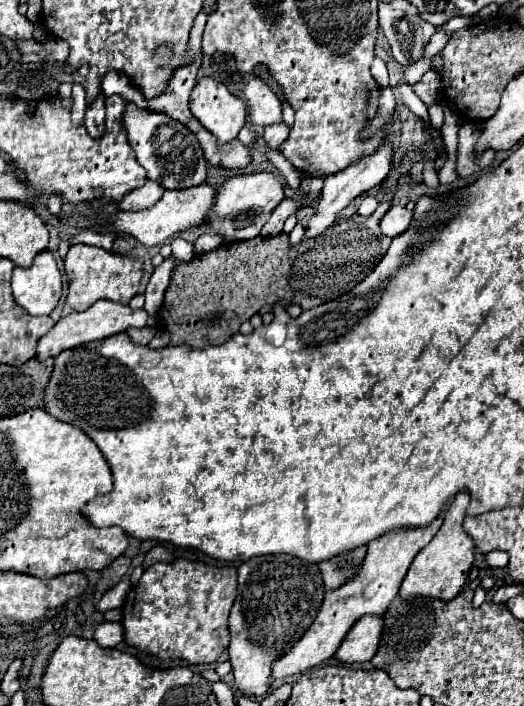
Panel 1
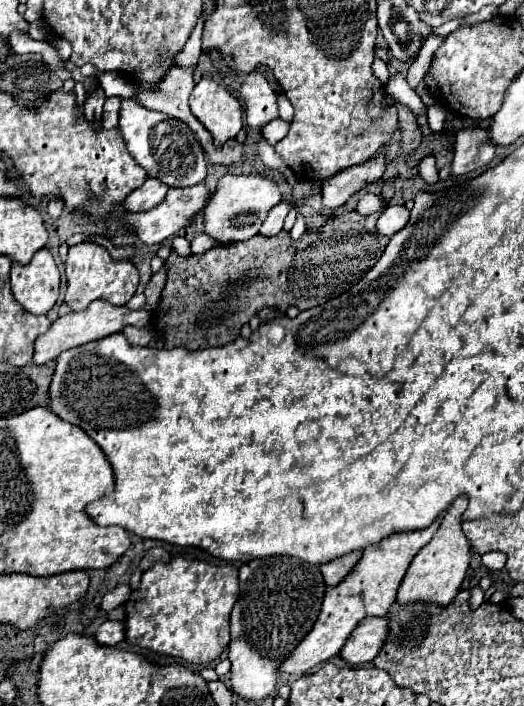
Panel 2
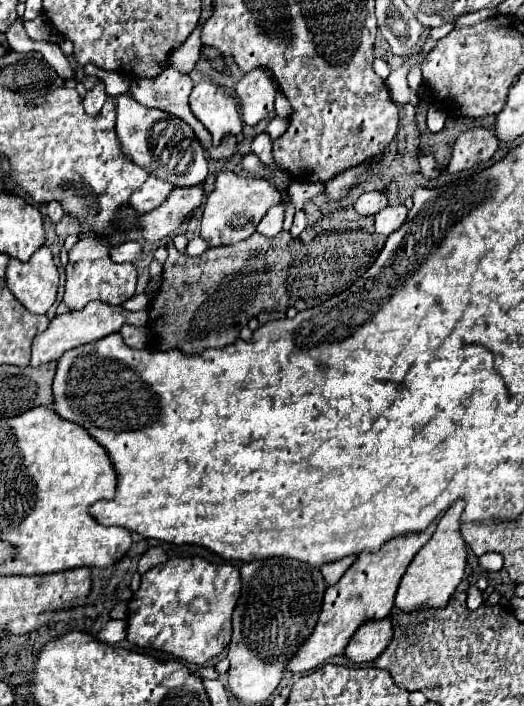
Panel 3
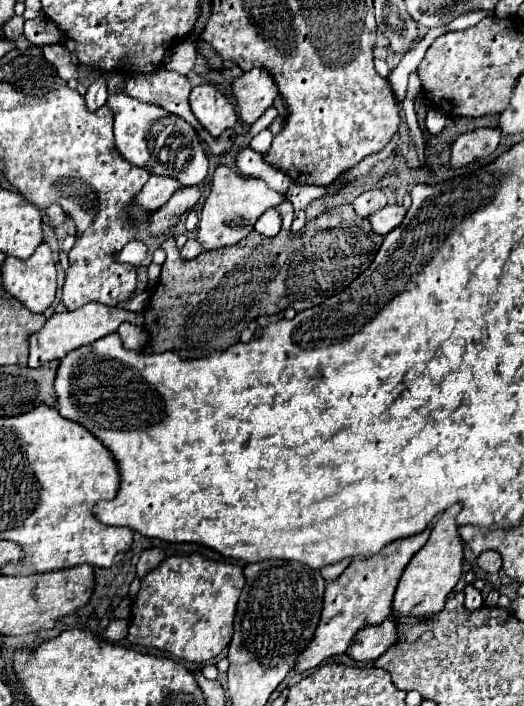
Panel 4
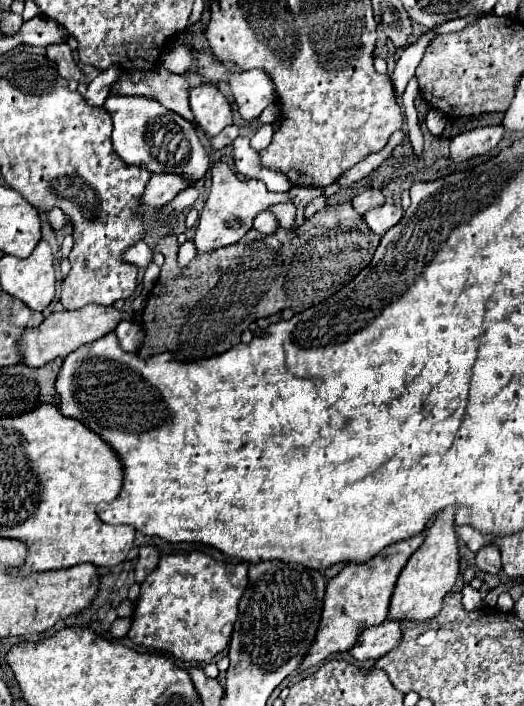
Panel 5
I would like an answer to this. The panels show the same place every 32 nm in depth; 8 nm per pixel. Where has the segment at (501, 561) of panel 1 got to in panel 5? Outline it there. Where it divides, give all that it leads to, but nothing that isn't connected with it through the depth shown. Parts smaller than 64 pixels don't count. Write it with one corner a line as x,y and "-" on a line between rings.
494,540
476,552
476,566
488,574
500,572
500,568
502,568
500,566
500,552
498,552
498,544

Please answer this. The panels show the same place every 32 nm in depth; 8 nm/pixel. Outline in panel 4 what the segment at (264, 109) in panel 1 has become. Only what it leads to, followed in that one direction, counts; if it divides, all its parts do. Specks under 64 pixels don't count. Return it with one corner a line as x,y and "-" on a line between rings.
266,70
245,72
234,78
232,92
240,108
240,118
246,124
254,124
264,114
264,110
274,104
278,96
276,84

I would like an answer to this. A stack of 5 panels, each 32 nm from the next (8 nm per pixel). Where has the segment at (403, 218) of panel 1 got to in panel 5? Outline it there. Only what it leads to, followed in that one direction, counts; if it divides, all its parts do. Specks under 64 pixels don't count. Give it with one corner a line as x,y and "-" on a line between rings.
382,204
378,208
370,208
362,218
366,220
366,224
370,226
370,230
374,234
384,234
388,228
392,228
394,224
398,224
398,220
402,218
404,210
400,206
394,204

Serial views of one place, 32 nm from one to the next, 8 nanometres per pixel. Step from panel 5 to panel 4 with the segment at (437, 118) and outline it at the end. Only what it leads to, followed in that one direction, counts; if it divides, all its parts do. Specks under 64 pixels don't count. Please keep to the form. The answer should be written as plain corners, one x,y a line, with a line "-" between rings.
430,108
426,116
426,128
430,134
440,134
446,124
446,114
440,108

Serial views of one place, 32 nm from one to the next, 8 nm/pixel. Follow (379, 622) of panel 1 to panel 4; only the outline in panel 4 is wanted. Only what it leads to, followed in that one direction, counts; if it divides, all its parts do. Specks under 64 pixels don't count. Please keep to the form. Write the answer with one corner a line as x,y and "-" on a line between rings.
386,618
378,626
366,626
358,632
354,638
354,646
348,648
348,654
354,656
354,660
376,660
382,656
382,652
390,650
392,644
398,640
398,626
392,618

